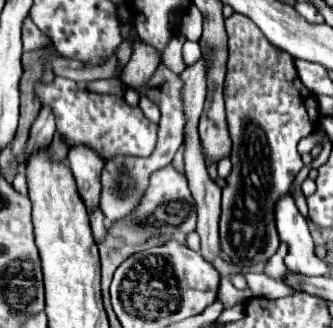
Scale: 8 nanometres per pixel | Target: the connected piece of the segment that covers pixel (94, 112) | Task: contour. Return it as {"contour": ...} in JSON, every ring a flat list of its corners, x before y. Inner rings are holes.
{"contour":[[55,77,51,83,37,83,37,97,41,105,53,107,57,133,71,147,89,145,101,159,111,159,117,155,149,157,157,143,157,125,151,123,139,107,131,107,119,95,101,95,87,89,79,89,75,81,65,77]]}

